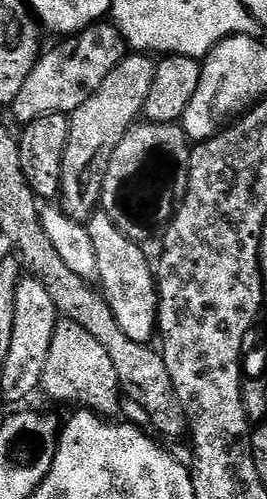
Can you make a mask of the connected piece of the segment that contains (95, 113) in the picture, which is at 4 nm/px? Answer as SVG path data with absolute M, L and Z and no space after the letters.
M150 55L124 56L121 63L107 75L105 82L101 82L98 90L84 104L77 106L75 112L70 113L57 197L63 213L69 219L86 222L100 207L103 176L107 172L111 155L121 138L125 138L127 129L140 119L146 109L156 67L156 61Z

